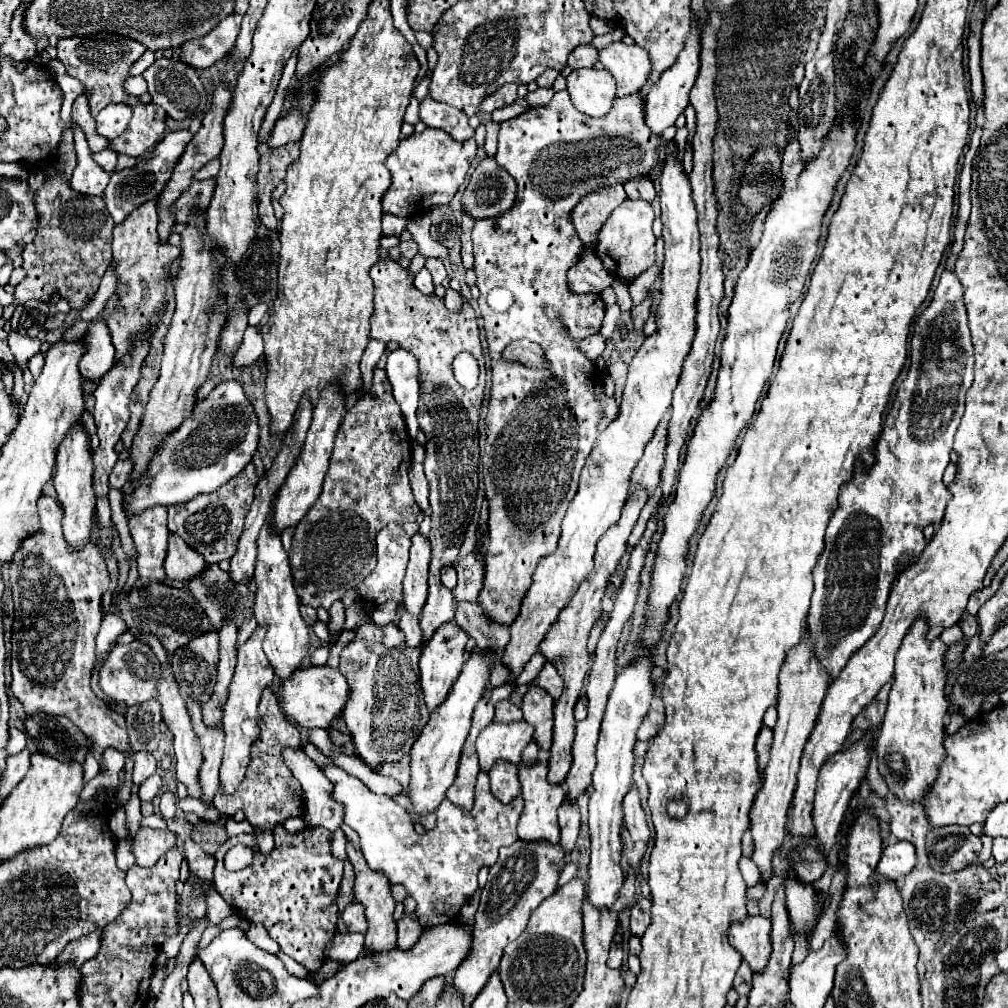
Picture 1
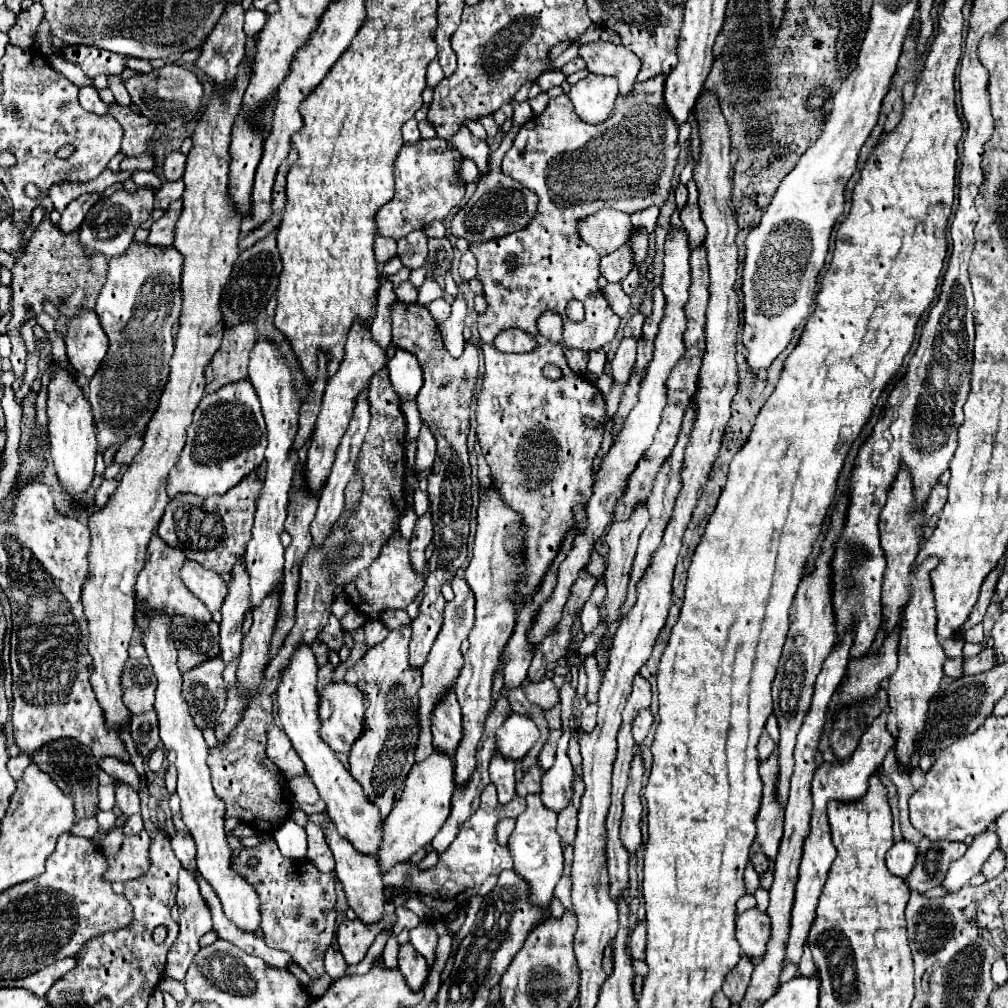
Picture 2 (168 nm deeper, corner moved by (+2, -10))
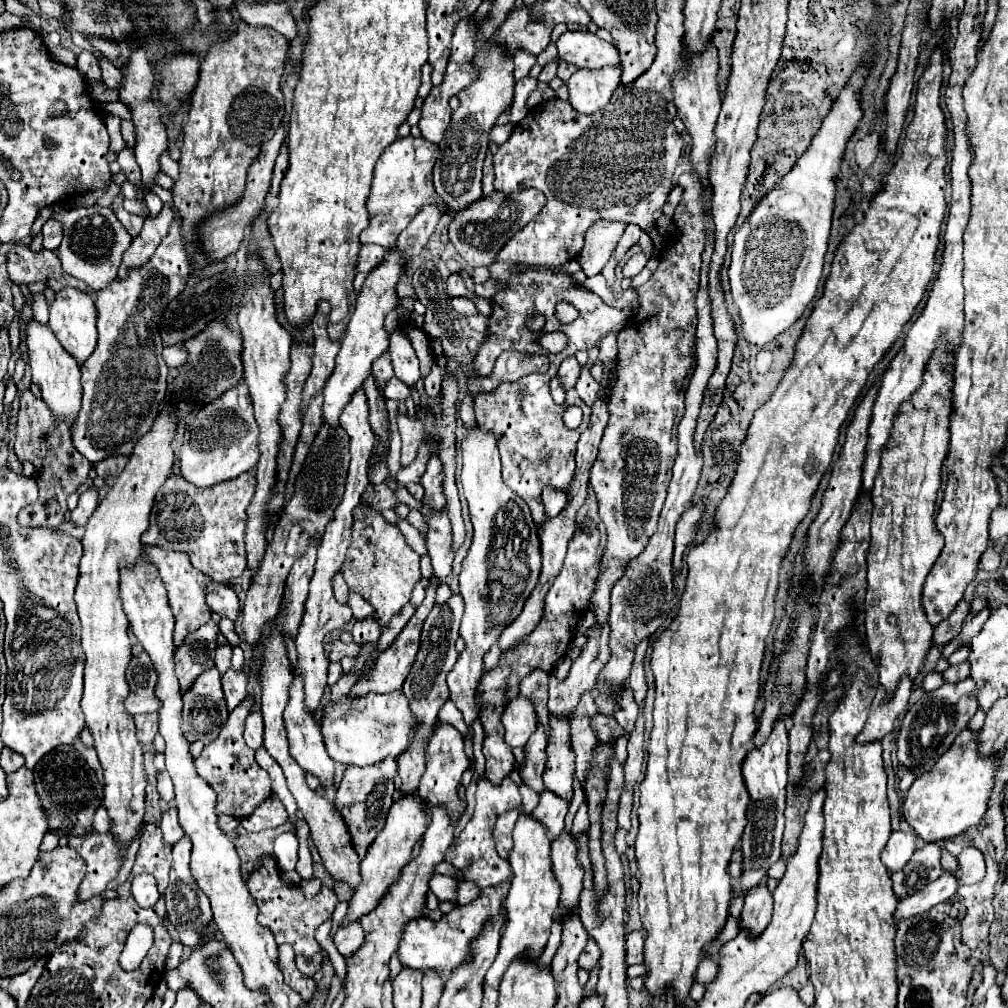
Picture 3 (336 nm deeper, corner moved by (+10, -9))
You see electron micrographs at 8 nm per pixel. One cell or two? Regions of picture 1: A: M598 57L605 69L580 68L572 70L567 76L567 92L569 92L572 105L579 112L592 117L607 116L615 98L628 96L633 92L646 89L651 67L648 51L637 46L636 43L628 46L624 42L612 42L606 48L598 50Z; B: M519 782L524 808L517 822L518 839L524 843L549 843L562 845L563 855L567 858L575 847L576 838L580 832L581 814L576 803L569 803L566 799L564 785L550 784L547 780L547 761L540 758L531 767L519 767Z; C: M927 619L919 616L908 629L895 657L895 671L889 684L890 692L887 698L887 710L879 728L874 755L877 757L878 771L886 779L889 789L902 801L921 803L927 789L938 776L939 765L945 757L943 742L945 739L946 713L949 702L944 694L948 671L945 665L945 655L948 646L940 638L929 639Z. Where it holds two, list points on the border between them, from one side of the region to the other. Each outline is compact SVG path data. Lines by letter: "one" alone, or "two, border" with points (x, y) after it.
A: two, border (605, 68), (615, 79), (617, 96)
B: two, border (565, 798), (557, 810), (558, 827), (560, 830), (559, 844)
C: one

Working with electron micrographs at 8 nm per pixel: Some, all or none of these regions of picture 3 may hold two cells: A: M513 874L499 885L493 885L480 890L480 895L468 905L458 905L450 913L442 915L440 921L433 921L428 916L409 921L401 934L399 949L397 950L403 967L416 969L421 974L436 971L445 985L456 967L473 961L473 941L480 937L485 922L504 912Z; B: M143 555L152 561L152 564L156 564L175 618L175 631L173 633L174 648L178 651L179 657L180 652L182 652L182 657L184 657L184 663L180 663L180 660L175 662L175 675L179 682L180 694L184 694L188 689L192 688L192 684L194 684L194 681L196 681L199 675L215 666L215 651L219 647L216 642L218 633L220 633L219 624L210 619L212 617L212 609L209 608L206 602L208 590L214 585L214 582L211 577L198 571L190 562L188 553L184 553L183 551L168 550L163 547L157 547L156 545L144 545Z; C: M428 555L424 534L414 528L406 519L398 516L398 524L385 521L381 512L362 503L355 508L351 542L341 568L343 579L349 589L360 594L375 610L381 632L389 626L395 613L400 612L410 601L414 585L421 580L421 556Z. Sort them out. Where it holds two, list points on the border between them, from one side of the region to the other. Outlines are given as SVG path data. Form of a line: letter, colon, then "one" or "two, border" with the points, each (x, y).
A: one
B: two, border (210, 620), (201, 624), (176, 649)
C: two, border (397, 525), (405, 542), (420, 556)

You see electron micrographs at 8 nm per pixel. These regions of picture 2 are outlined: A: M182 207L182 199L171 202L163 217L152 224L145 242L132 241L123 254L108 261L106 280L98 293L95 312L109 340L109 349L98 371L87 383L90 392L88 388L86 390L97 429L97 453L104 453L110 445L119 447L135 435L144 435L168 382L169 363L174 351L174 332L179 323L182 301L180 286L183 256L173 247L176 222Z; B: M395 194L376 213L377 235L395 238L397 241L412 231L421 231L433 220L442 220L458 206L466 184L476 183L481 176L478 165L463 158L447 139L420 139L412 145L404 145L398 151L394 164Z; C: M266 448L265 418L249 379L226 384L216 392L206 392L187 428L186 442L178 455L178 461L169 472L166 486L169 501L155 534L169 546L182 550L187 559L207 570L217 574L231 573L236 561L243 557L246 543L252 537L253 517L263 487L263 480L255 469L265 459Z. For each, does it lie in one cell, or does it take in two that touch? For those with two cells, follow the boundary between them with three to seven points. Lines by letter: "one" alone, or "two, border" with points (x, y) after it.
A: two, border (144, 243), (157, 246), (172, 246)
B: two, border (461, 156), (459, 177), (466, 183)
C: two, border (254, 471), (250, 471), (222, 494), (202, 498), (188, 493), (178, 494), (169, 501)

